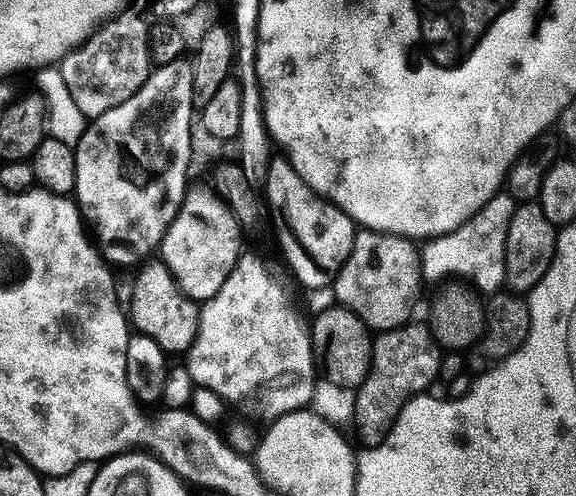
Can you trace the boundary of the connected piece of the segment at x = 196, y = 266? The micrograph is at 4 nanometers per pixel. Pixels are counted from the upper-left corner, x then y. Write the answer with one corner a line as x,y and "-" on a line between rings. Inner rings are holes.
192,185
159,243
158,253
183,293
202,304
214,296
229,272
233,272
244,249
243,237
244,231
222,195
210,185

